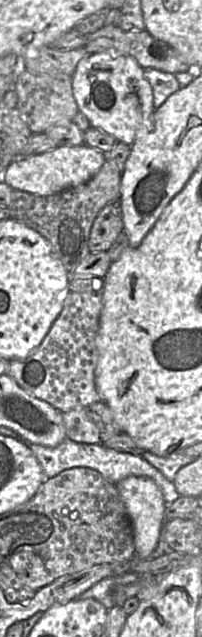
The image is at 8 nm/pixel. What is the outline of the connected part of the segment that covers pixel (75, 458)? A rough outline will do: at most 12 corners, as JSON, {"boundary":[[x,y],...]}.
{"boundary":[[68,438],[55,447],[24,441],[46,478],[87,467],[117,484],[155,481],[166,504],[180,494],[140,456]]}

